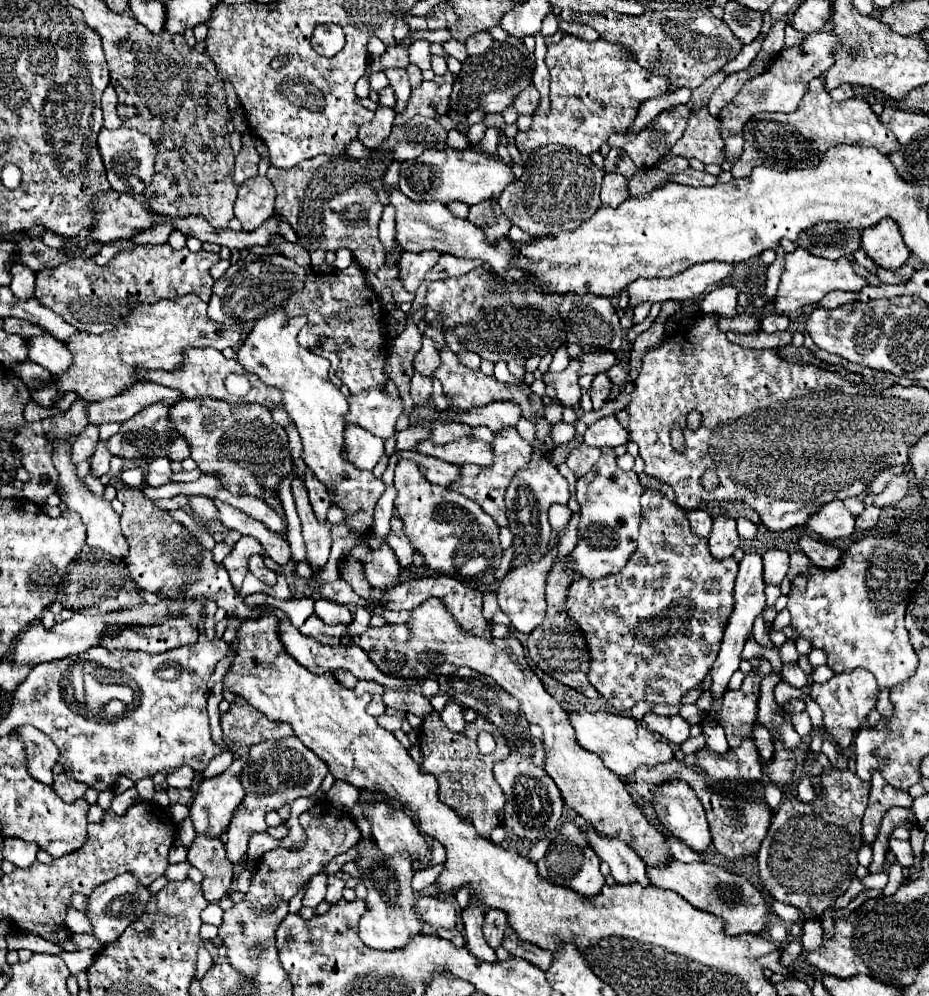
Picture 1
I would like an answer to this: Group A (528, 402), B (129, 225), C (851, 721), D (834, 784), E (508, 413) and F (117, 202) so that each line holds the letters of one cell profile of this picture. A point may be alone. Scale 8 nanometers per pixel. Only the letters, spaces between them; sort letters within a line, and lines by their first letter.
A
B F
C
D
E

